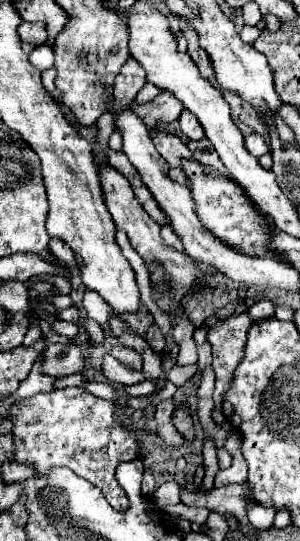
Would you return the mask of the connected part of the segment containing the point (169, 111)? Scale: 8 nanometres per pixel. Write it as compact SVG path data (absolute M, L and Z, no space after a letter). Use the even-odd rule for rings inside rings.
M162 91L152 103L148 105L134 105L134 113L146 123L146 127L164 127L166 123L174 121L182 113L182 103L170 95L170 91Z

